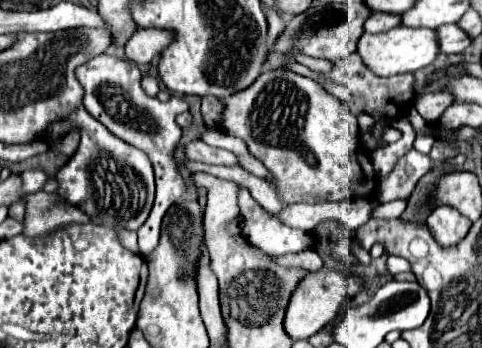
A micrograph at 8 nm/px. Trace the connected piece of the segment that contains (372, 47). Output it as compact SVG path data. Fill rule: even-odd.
M399 25L399 27L393 27L391 31L377 33L377 35L363 33L363 37L359 37L357 41L357 53L363 59L363 65L371 69L375 75L391 77L399 73L413 73L421 67L427 67L437 57L439 45L433 29L413 29L413 27Z

